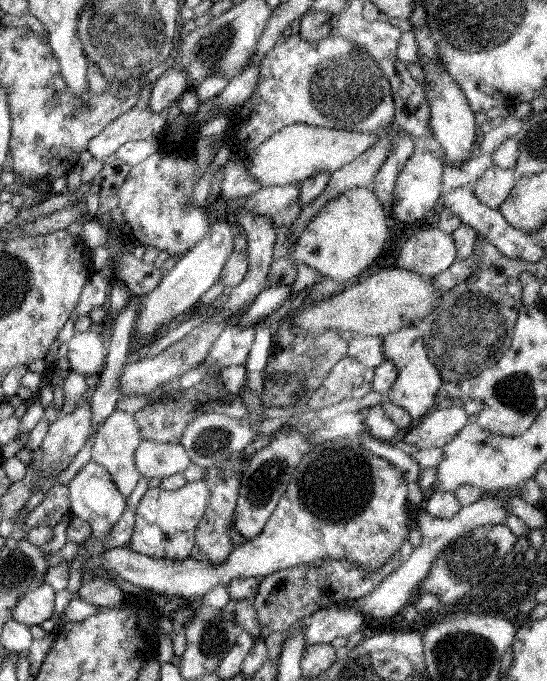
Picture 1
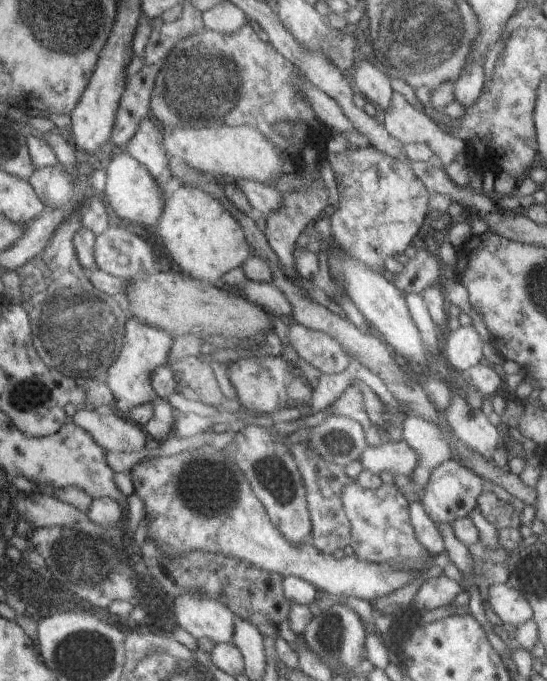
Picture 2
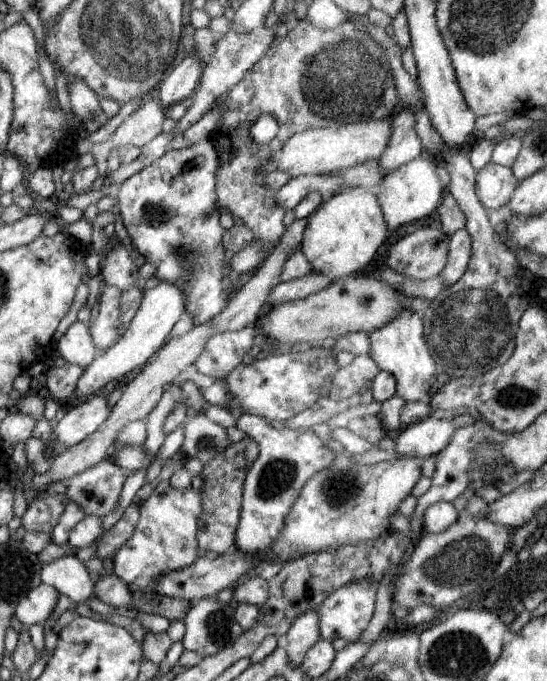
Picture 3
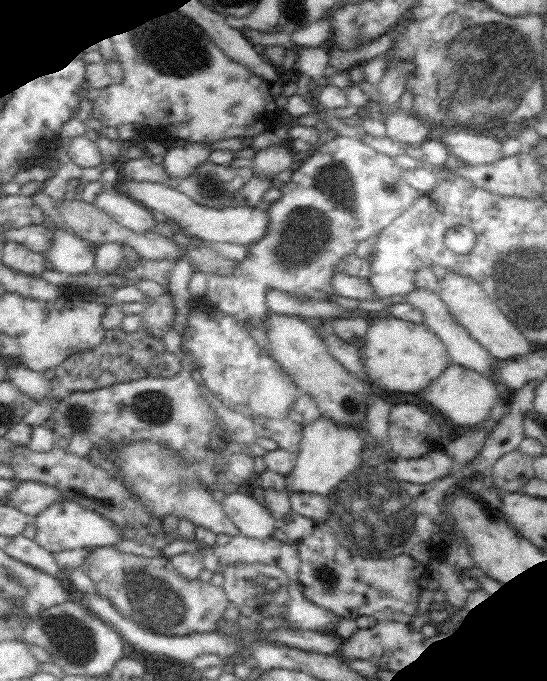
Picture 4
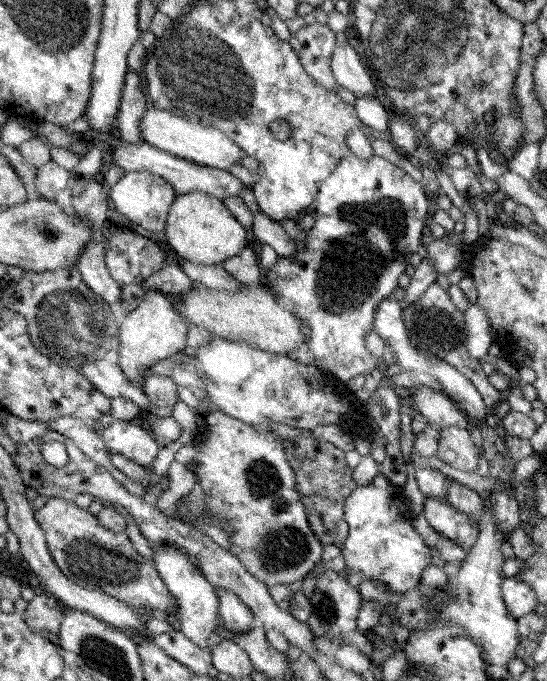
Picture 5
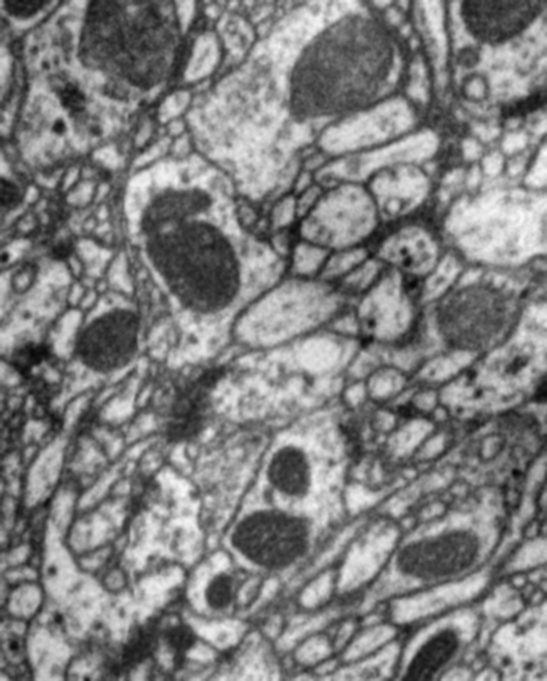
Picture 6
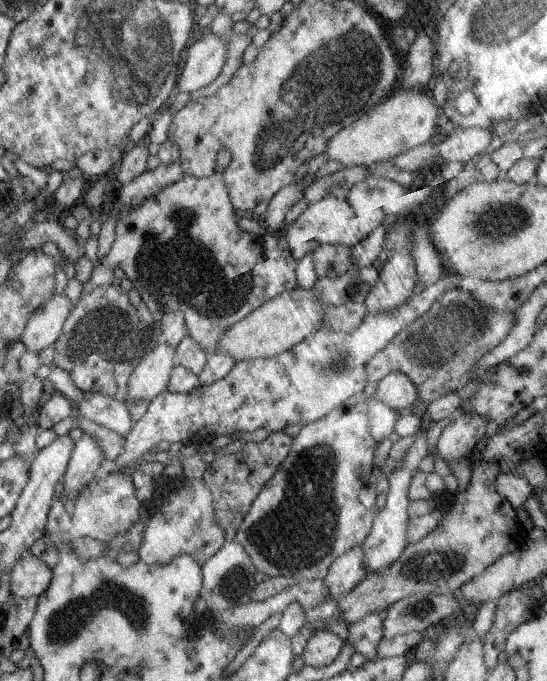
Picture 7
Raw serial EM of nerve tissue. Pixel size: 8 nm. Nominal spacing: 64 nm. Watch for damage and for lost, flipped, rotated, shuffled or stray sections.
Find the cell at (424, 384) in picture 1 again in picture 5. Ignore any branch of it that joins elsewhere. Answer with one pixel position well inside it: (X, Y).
(154, 333)

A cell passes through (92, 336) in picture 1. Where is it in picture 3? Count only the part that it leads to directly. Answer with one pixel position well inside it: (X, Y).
(76, 348)

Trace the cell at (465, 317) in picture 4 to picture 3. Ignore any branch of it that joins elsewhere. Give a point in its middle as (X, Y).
(324, 151)

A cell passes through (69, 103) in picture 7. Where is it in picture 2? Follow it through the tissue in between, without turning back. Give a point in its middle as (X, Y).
(421, 28)

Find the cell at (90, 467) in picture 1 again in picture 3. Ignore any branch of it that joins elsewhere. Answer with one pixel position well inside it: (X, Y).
(97, 490)

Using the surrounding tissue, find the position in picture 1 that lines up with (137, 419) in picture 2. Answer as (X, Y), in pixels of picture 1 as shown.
(409, 419)

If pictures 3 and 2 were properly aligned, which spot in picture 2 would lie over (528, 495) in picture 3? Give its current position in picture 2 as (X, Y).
(18, 495)

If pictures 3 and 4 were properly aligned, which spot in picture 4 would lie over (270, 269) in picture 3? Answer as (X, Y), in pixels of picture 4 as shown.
(336, 306)

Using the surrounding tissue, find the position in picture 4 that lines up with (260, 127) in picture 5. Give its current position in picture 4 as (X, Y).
(471, 257)

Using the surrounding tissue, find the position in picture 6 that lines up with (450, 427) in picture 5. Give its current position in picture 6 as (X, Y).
(96, 436)

